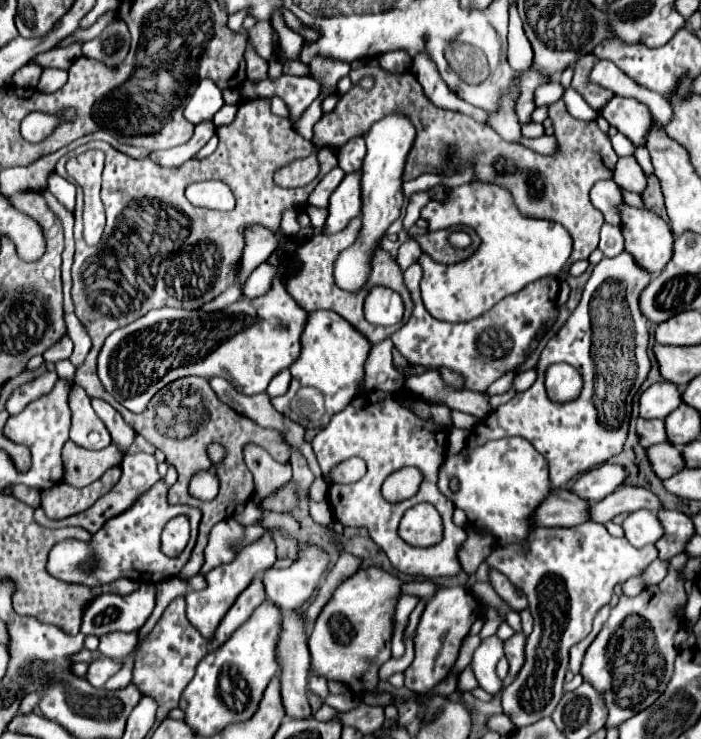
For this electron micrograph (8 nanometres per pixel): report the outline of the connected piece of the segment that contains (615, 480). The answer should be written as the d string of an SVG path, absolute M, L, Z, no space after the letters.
M605 463L601 467L583 473L575 481L571 491L589 503L595 503L597 499L603 499L609 493L613 493L623 481L625 481L625 469Z

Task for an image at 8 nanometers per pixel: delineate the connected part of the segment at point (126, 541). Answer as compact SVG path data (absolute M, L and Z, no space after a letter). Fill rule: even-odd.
M159 481L145 495L141 495L137 499L137 503L129 511L125 511L125 515L117 515L117 517L109 519L109 523L105 523L105 527L101 527L101 531L97 531L97 535L93 535L93 539L89 543L65 541L65 543L59 543L57 547L53 547L49 553L47 571L61 581L79 583L79 585L87 585L87 587L111 583L121 577L127 577L137 583L159 583L163 579L175 577L181 571L181 567L187 563L197 540L201 518L202 513L197 507L169 505L167 503L167 487L163 481ZM177 515L189 517L190 538L185 547L185 553L171 559L161 553L159 535L161 535L163 527L167 525L167 521Z

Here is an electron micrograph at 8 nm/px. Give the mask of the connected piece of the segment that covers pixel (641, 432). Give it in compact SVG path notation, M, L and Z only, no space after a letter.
M637 419L637 435L639 435L639 445L641 447L651 447L655 443L665 441L665 425L661 419Z

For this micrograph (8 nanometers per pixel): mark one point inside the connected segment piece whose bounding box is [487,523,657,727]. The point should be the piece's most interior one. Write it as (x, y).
(568, 573)

